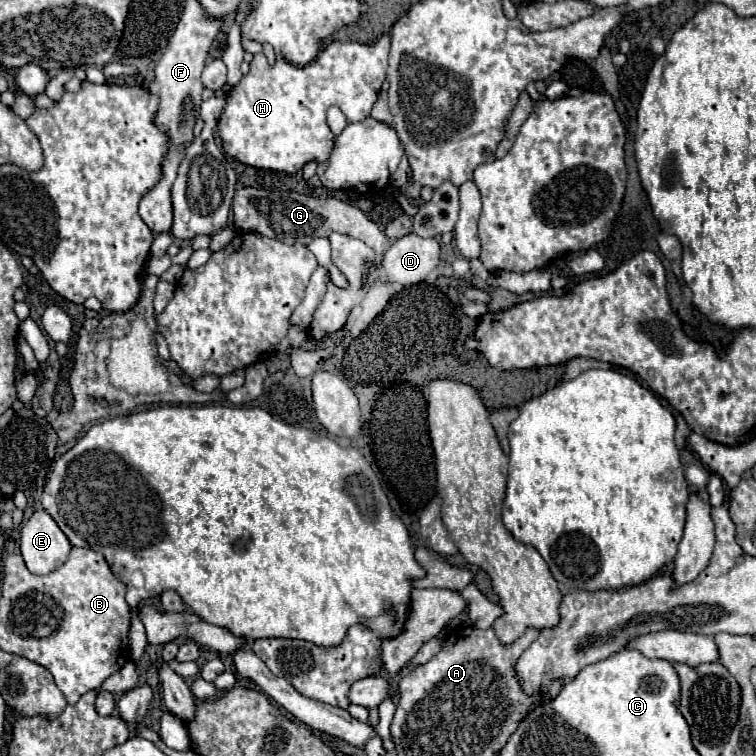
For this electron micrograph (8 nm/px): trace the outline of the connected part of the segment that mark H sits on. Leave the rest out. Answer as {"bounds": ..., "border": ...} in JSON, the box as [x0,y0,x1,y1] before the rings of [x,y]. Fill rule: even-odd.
{"bounds":[217,35,387,175],"border":[[[387,35],[373,45],[331,41],[321,49],[317,59],[305,67],[291,65],[281,57],[269,67],[265,55],[257,53],[251,61],[251,71],[239,81],[217,121],[223,151],[245,165],[285,171],[289,175],[301,171],[309,161],[323,163],[333,149],[327,109],[333,105],[339,107],[345,113],[347,123],[369,117],[381,83],[385,81],[387,55]]]}

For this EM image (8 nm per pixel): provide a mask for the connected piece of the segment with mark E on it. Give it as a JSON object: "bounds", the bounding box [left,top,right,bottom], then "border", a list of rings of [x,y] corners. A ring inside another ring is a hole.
{"bounds":[21,509,71,575],"border":[[[37,509],[21,529],[21,553],[33,575],[47,575],[69,557],[71,543],[45,509]]]}

